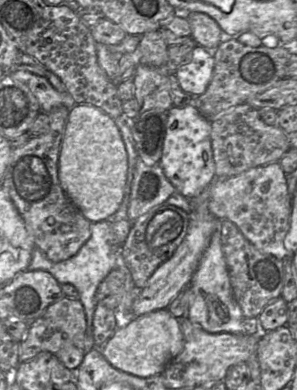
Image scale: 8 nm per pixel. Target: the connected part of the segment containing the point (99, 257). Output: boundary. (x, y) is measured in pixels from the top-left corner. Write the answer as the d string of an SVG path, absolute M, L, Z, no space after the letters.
M105 220L97 223L91 223L91 235L86 243L79 249L77 254L71 258L53 262L49 260L45 254L38 248L32 251L32 257L28 270L42 270L49 272L60 284L71 284L79 293L79 301L82 303L86 316L86 334L84 352L85 355L91 352L95 347L93 338L93 315L96 307L96 292L100 283L104 278L115 268L120 266L120 249L121 246L117 243L110 222Z

